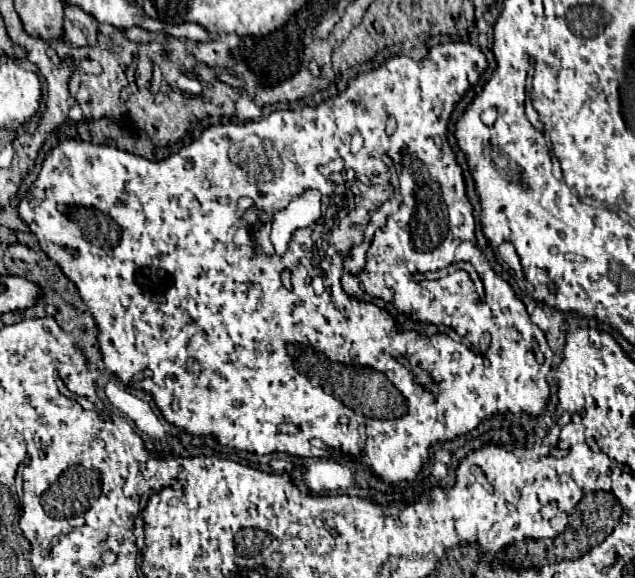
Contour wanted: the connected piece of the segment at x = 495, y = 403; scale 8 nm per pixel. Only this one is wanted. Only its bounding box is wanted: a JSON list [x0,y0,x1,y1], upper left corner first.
[16,41,554,485]

